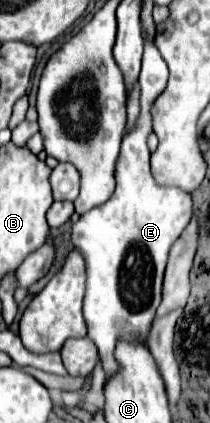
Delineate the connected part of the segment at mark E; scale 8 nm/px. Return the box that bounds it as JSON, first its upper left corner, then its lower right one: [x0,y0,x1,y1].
[73,42,193,374]

